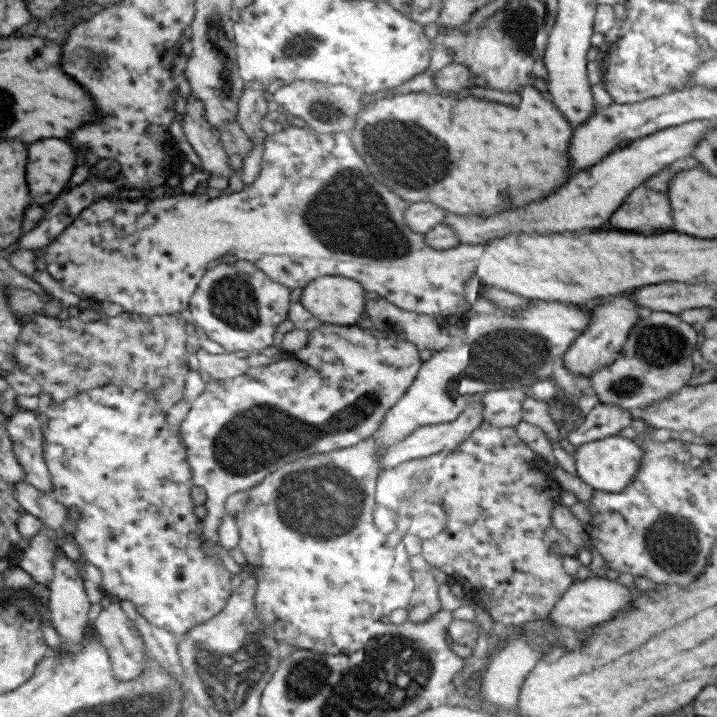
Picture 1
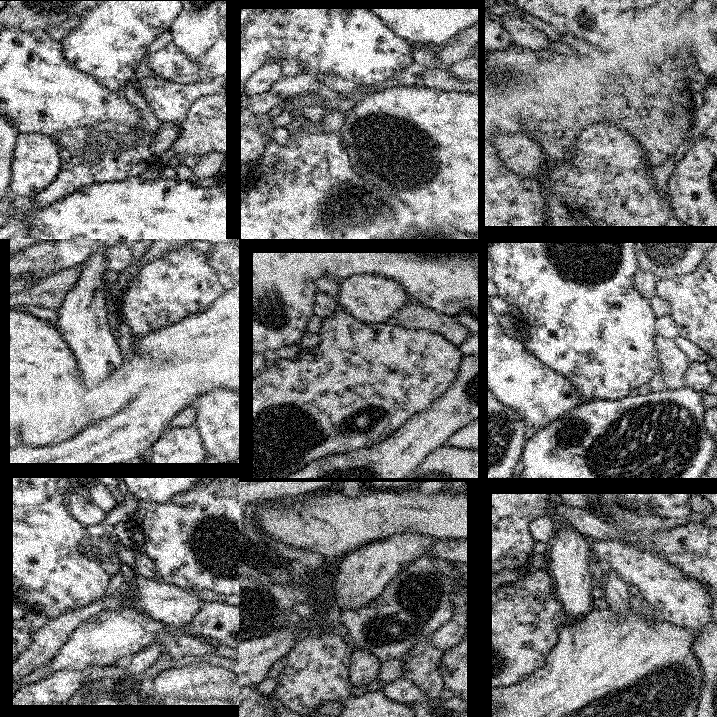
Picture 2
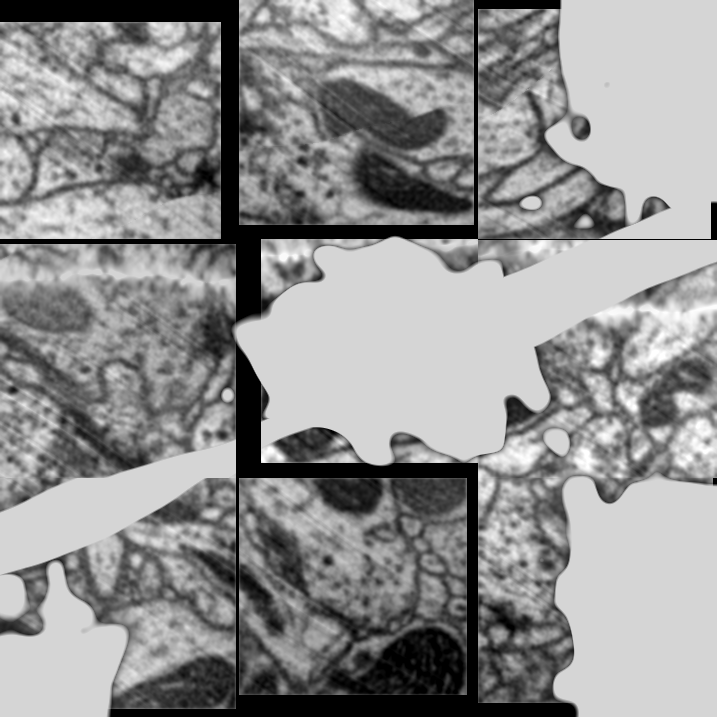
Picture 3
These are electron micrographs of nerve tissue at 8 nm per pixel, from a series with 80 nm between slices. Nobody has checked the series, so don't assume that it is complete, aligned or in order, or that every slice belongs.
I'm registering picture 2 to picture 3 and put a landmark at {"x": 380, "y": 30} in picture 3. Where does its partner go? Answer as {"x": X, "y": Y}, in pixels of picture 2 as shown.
{"x": 403, "y": 54}

